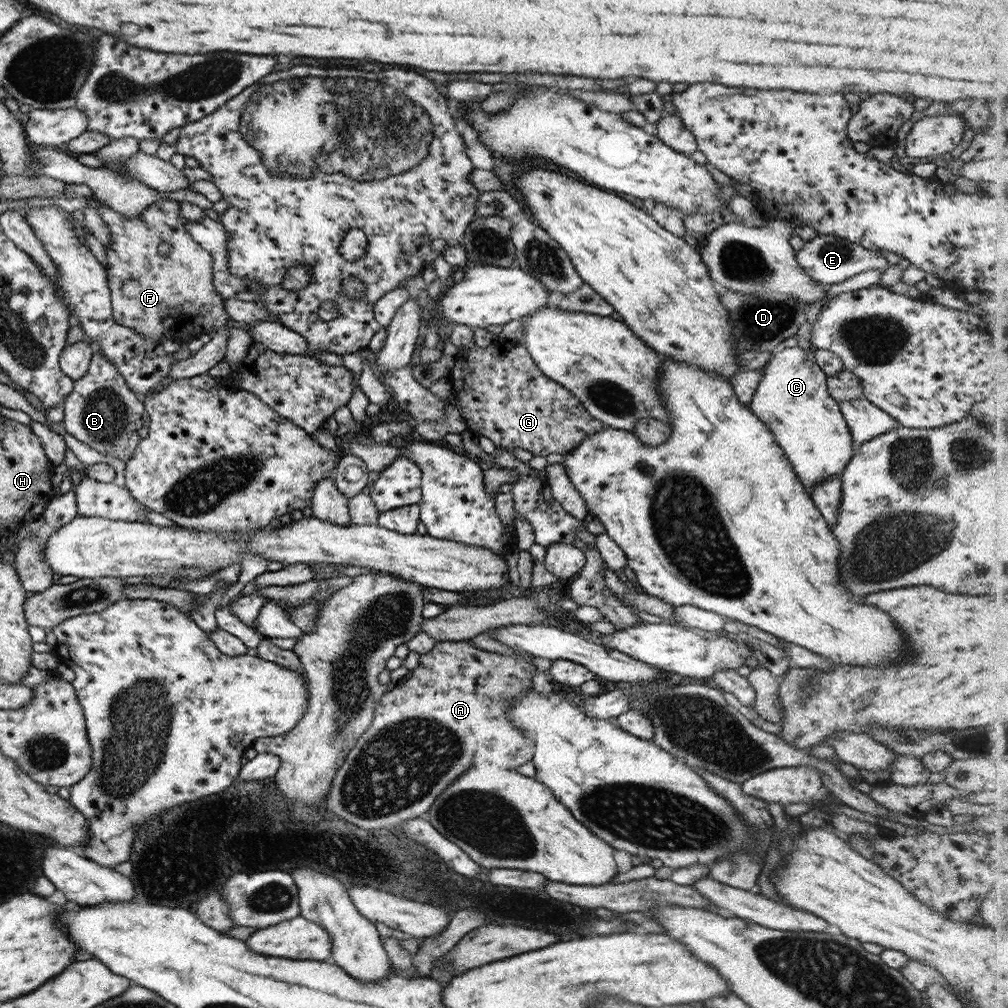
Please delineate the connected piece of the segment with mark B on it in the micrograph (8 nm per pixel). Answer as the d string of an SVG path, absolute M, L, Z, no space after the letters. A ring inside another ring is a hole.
M92 352L85 374L73 381L71 392L64 398L62 404L63 427L65 432L71 434L79 442L87 444L93 450L97 450L99 454L112 456L126 464L140 440L137 436L137 430L142 428L140 416L144 412L141 399L142 397L137 396L136 392L127 388L124 378L105 357L101 357L101 353Z

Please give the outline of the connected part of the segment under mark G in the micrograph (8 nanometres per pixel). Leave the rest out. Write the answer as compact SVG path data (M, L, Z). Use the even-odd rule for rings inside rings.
M494 337L489 346L467 350L465 359L456 359L447 372L451 394L457 400L459 414L465 421L466 430L477 437L483 436L497 448L523 448L532 456L566 454L590 434L603 430L605 426L589 416L585 407L566 388L545 376L533 363L521 342L502 342Z

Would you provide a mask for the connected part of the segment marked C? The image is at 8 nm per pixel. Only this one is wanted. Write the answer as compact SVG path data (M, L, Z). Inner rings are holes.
M780 347L760 369L761 380L757 383L748 409L769 429L809 494L822 480L839 476L854 453L855 446L846 423L837 402L827 392L827 376L814 361L812 348Z

